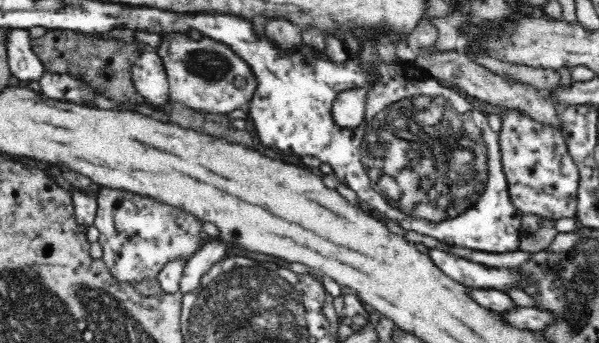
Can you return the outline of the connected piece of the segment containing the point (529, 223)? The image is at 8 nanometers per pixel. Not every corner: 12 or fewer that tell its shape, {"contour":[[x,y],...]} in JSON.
{"contour":[[523,214],[520,250],[547,250],[561,232],[556,220]]}

